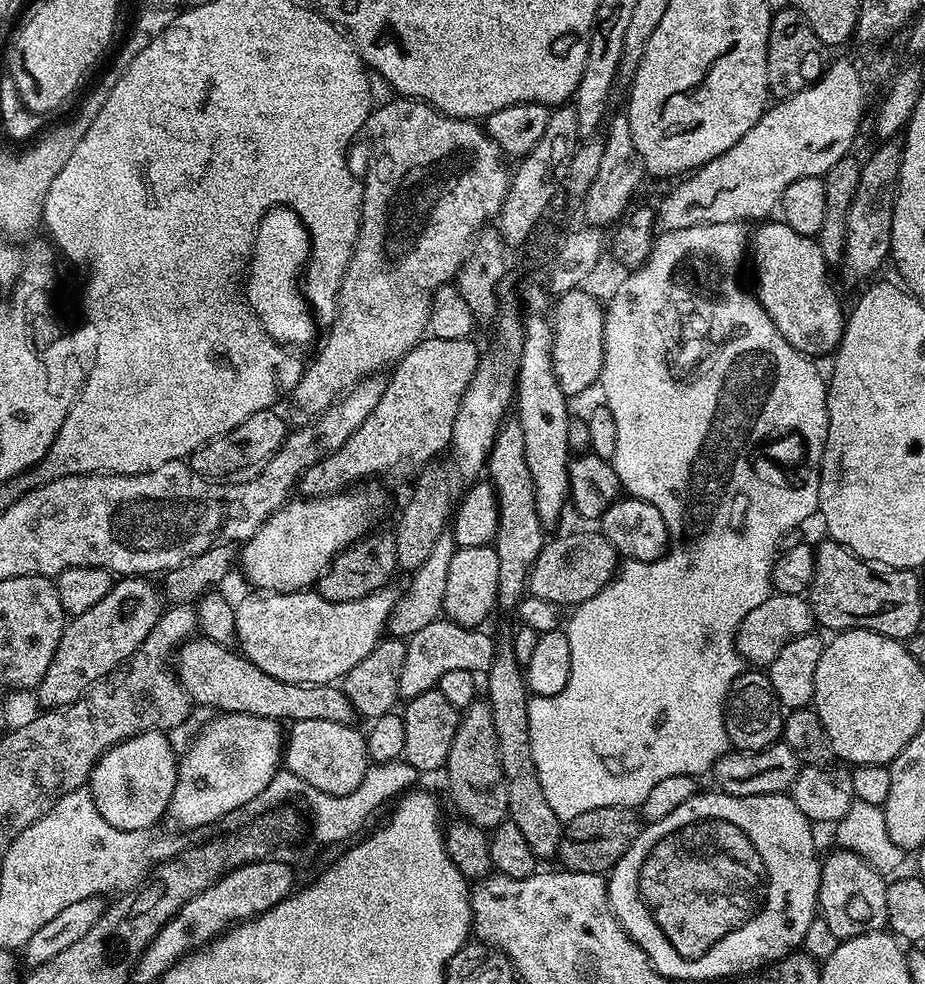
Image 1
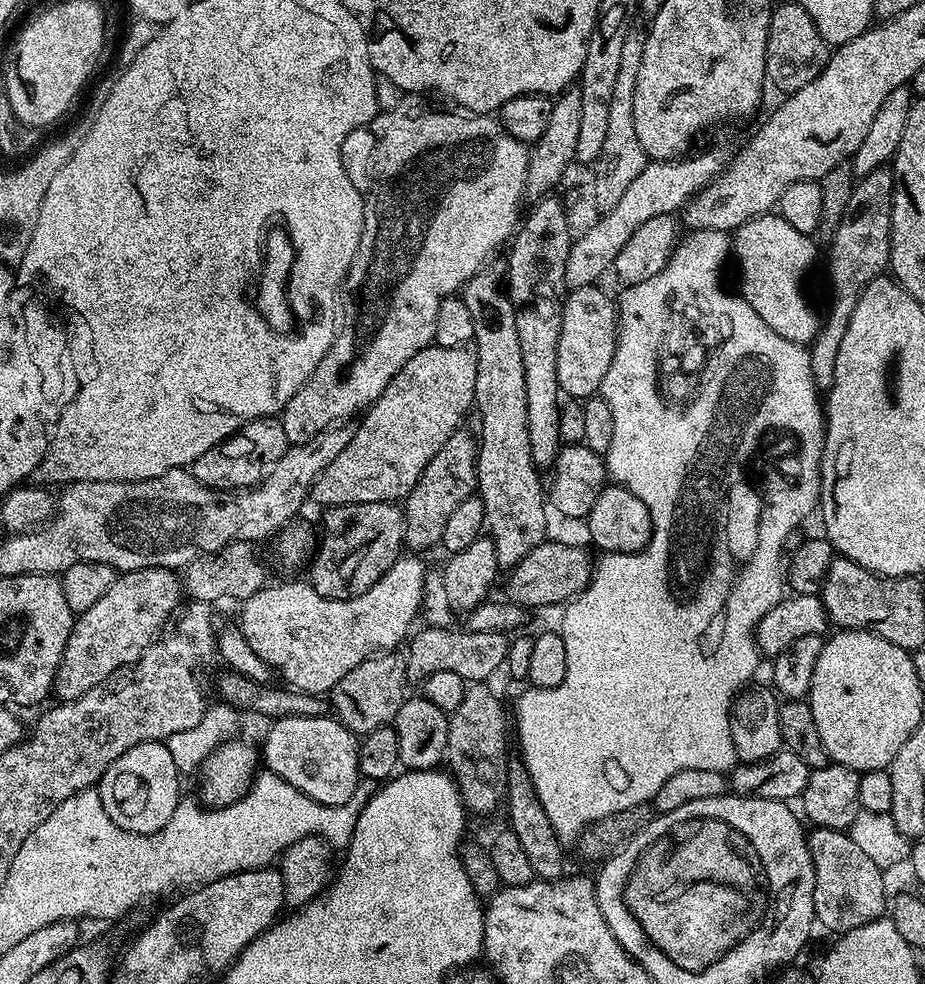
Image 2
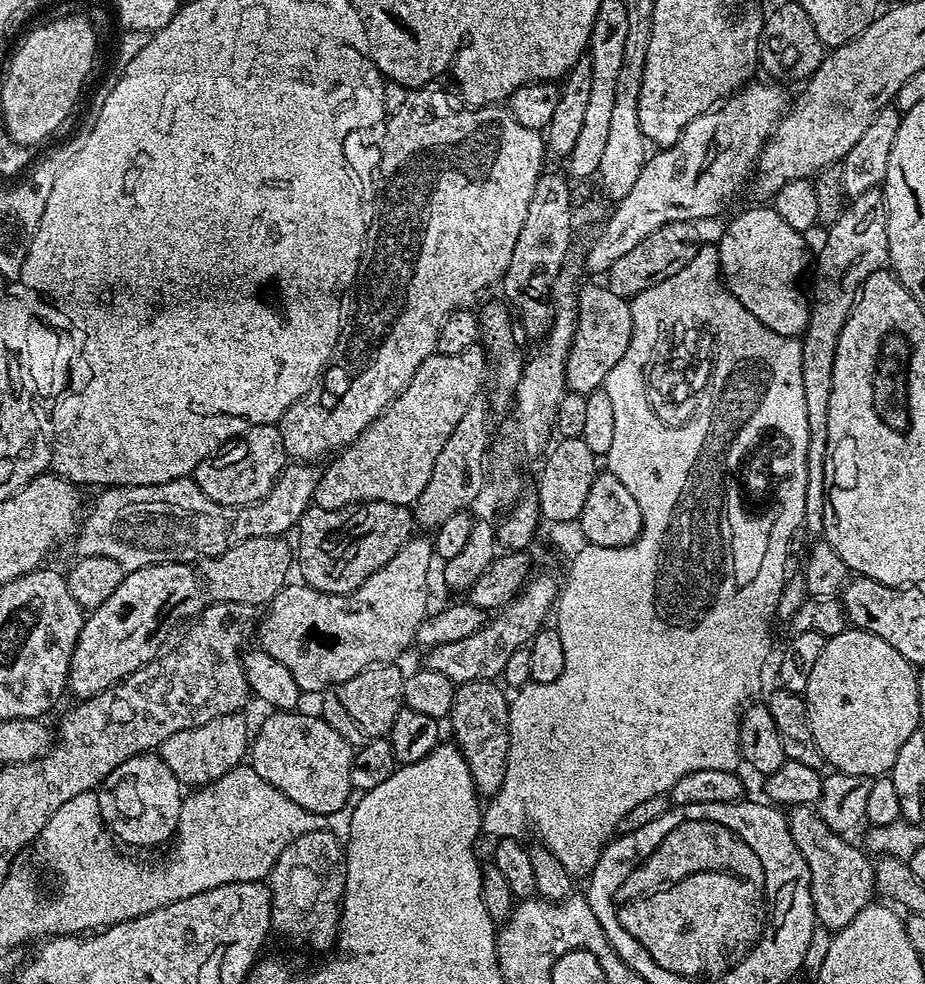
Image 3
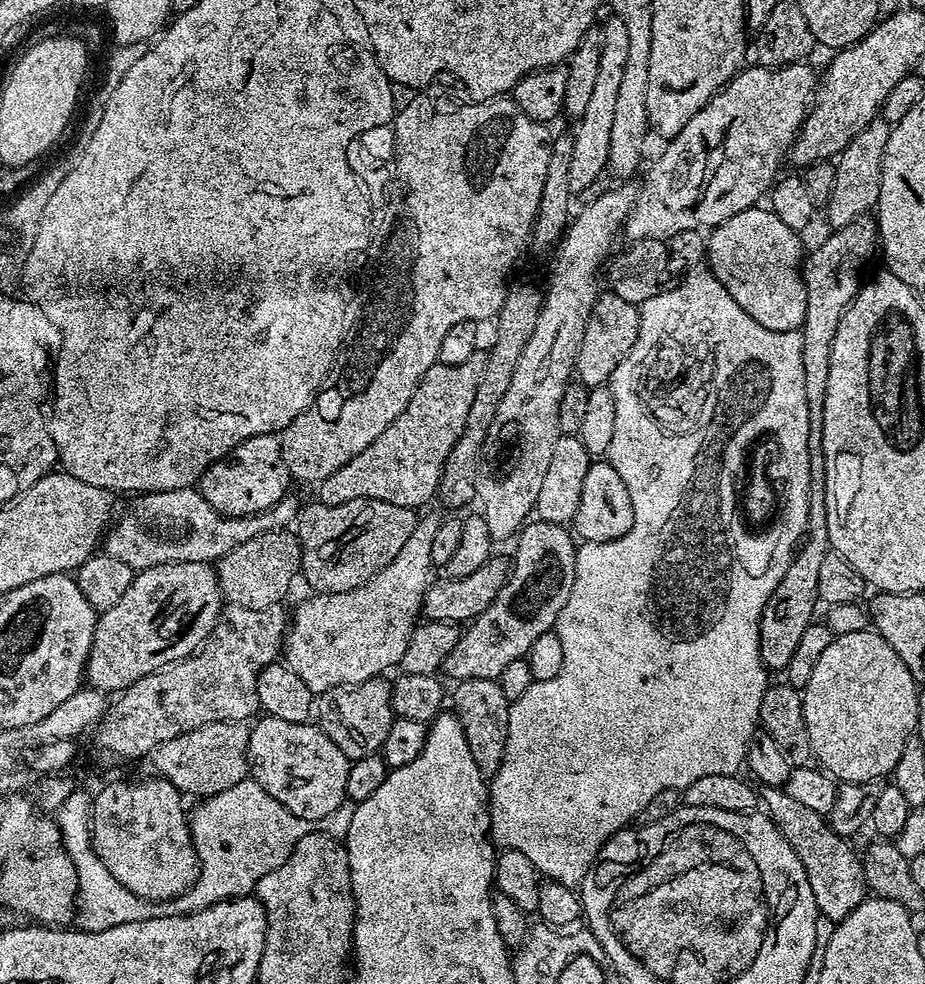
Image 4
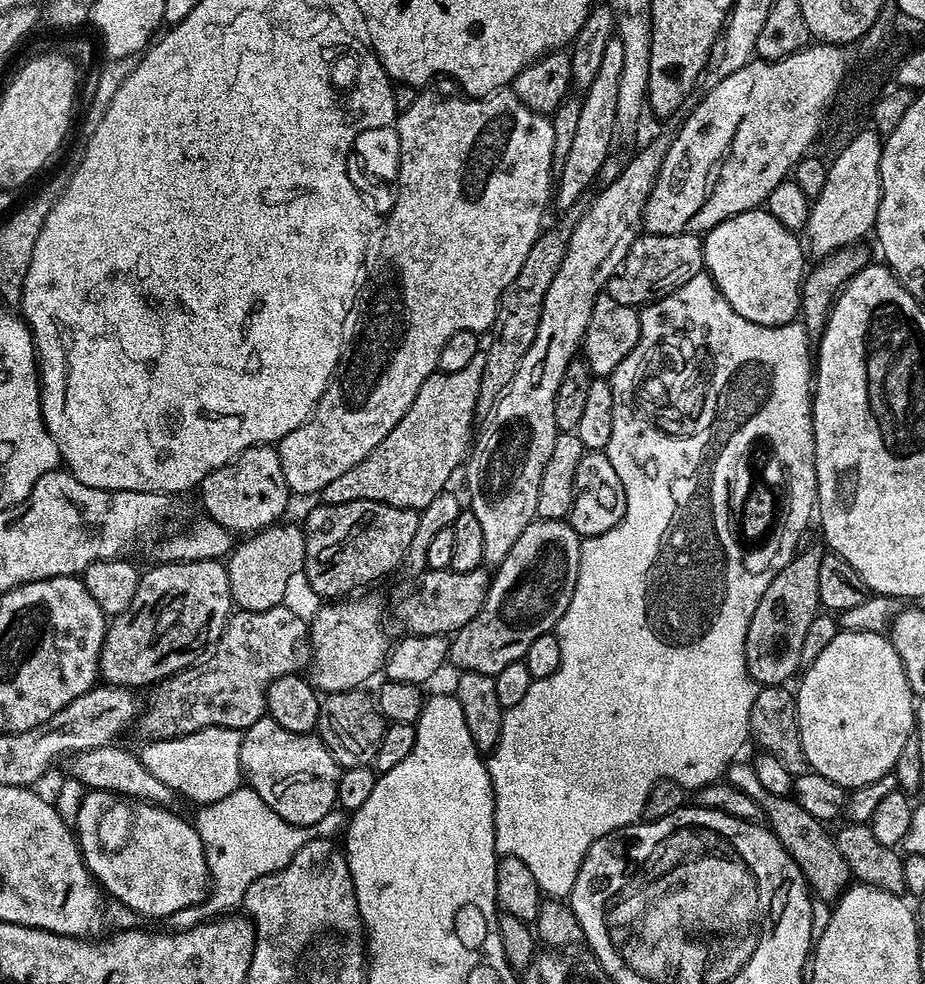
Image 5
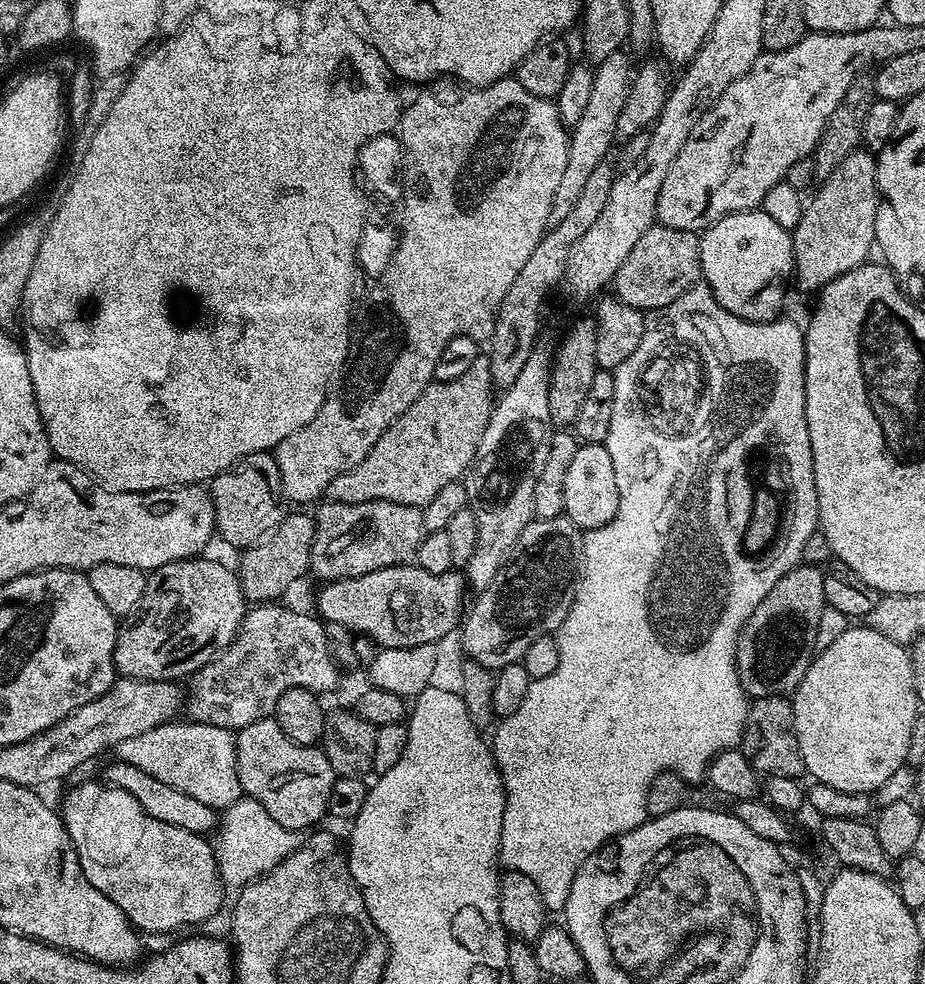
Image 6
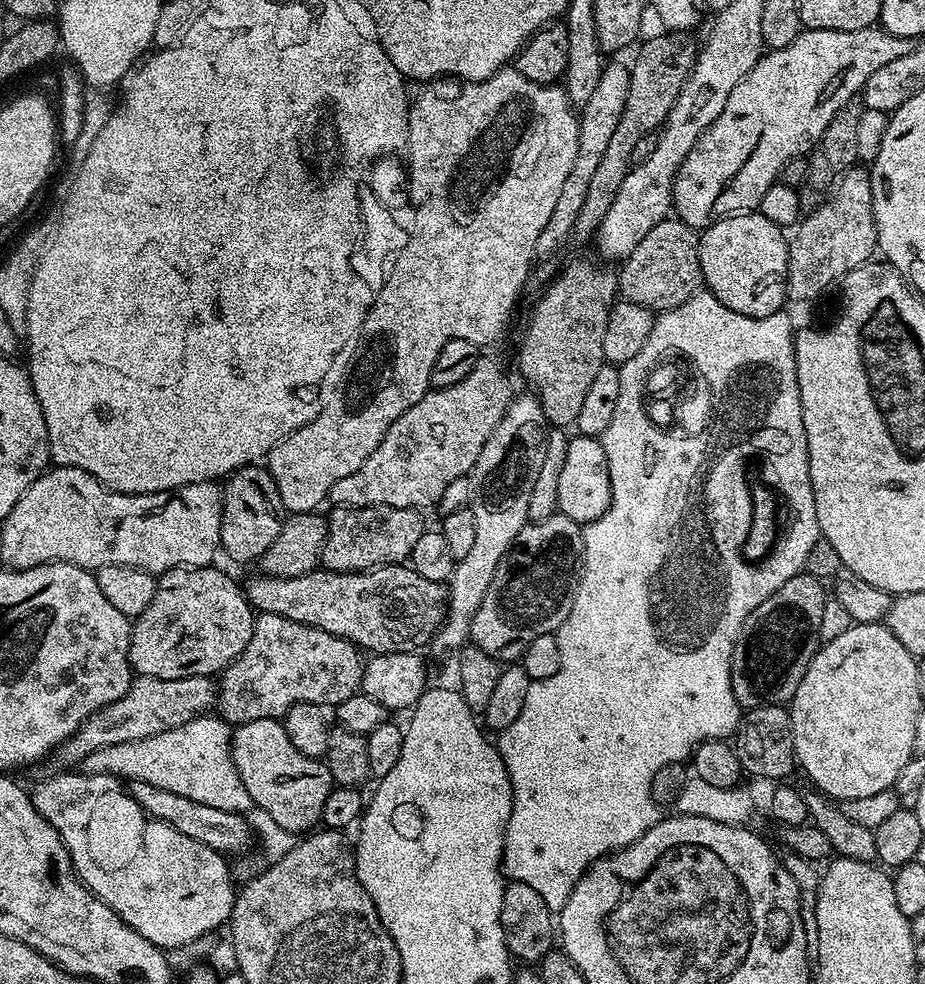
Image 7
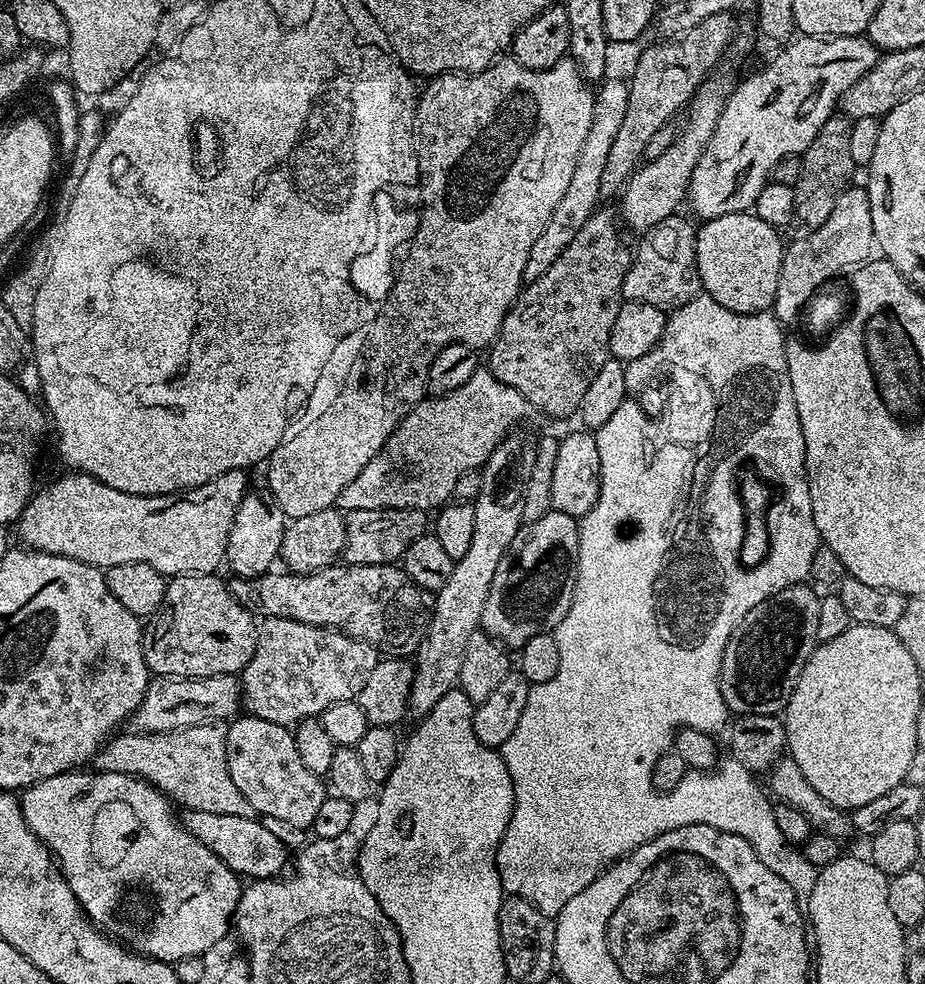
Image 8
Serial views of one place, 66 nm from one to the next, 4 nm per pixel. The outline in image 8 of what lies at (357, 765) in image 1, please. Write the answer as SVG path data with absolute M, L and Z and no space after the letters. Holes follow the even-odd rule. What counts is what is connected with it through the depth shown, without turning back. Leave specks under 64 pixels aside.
M247 714L237 715L227 727L226 764L230 777L254 812L268 820L290 822L290 826L301 830L311 829L322 807L326 784L302 762L293 733L274 722Z

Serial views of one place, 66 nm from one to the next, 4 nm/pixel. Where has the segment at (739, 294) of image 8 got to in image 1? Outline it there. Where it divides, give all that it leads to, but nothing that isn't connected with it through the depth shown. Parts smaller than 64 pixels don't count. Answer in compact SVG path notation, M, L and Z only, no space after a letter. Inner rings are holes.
M770 222L759 225L761 228L754 232L754 239L750 244L750 260L752 256L752 264L756 267L755 297L765 308L778 334L782 334L782 338L786 338L786 342L790 342L794 350L809 358L821 358L820 356L826 355L827 352L828 355L835 353L844 333L846 312L845 309L840 309L840 300L828 281L830 265L824 259L819 239L798 234L798 230L790 230L790 226L783 222L768 223Z

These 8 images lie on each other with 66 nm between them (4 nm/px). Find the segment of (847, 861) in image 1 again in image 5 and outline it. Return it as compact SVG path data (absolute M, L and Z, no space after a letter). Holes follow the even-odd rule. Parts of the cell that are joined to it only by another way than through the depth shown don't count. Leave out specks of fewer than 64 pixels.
M733 762L727 765L727 783L742 790L742 794L750 794L750 798L754 798L754 802L758 802L767 827L772 829L778 842L782 842L782 846L792 855L794 862L802 870L811 895L817 901L835 902L839 900L841 892L849 887L853 875L846 864L846 858L842 858L842 854L838 854L838 846L833 833L824 829L827 828L825 821L814 818L814 814L810 814L810 810L803 808L792 796L770 794L766 790L766 786L762 786L762 782L758 782L758 774L754 774L751 763L740 763Z

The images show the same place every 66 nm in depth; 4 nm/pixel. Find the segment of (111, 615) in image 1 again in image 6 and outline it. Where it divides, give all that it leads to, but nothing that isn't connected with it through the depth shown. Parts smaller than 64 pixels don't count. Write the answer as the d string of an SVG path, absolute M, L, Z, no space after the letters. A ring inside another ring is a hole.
M193 558L175 560L155 569L148 576L146 590L132 615L123 621L116 633L114 666L121 677L130 680L169 680L180 682L206 666L235 640L244 621L246 599L239 575L216 560Z

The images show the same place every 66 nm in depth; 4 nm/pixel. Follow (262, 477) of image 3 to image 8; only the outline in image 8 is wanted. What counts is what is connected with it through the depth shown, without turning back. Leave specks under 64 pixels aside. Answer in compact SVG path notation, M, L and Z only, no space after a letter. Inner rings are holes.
M249 490L245 492L238 502L238 510L234 514L234 522L230 526L230 538L226 542L226 550L224 551L227 567L232 567L232 570L230 570L231 575L254 578L260 576L263 572L269 571L275 565L272 563L277 563L278 557L281 555L285 525L286 517L284 512L278 506L278 502L273 498L271 492L267 490L261 490L261 492Z

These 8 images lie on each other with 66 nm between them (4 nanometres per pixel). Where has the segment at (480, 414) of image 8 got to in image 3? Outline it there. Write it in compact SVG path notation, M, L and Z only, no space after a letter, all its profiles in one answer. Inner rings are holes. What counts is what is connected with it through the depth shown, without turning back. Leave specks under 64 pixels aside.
M479 343L462 354L433 352L426 362L422 362L422 366L418 366L414 378L410 378L406 390L402 390L395 402L388 405L387 410L354 443L341 448L323 465L320 481L312 495L312 504L322 510L338 510L366 502L415 505L418 494L422 494L422 490L426 490L426 482L430 482L434 462L446 438L450 438L450 433L454 431L454 426L458 426L462 414L466 414L470 402L481 395L485 380L486 357Z

